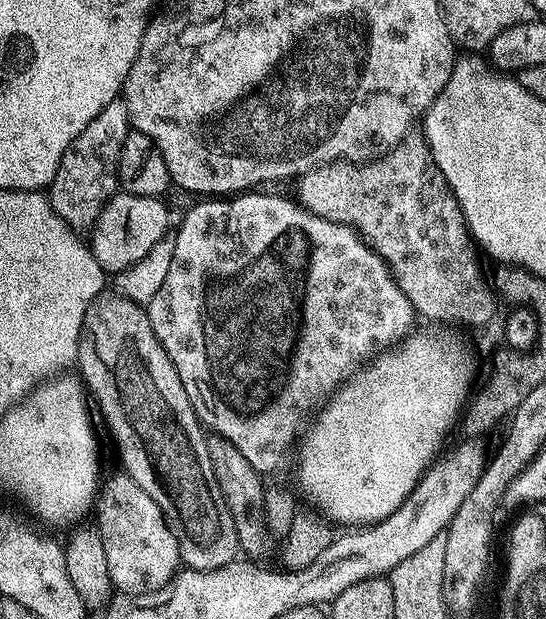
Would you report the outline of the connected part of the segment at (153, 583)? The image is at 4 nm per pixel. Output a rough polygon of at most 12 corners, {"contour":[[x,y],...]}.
{"contour":[[102,480],[93,523],[112,588],[162,592],[181,567],[157,501]]}

